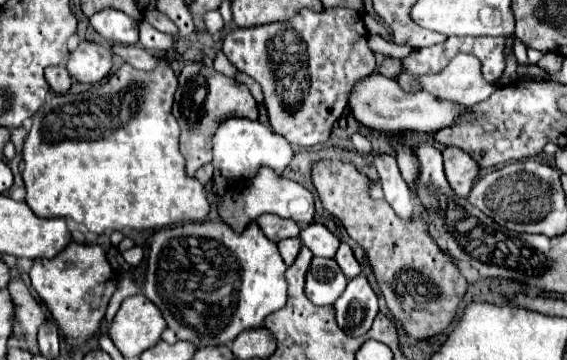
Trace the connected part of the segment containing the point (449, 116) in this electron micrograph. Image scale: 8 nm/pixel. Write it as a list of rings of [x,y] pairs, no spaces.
[[[372,73],[364,79],[358,79],[358,83],[354,83],[354,89],[348,95],[348,109],[354,115],[354,119],[358,123],[362,123],[364,127],[376,129],[376,131],[386,131],[386,133],[440,131],[442,127],[448,127],[450,123],[454,123],[454,119],[464,111],[464,109],[458,109],[452,103],[446,103],[424,91],[418,91],[418,93],[402,91],[402,87],[396,81],[392,81],[380,73]]]

